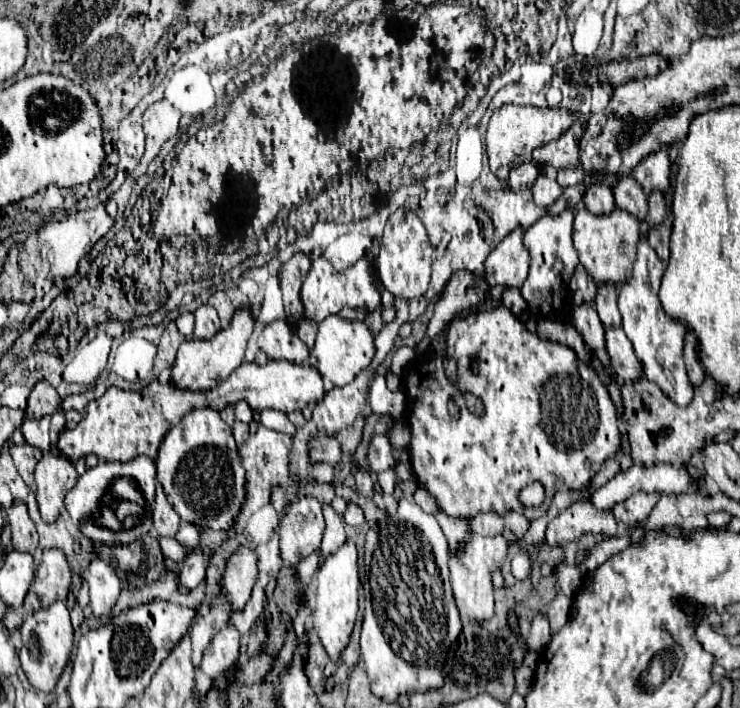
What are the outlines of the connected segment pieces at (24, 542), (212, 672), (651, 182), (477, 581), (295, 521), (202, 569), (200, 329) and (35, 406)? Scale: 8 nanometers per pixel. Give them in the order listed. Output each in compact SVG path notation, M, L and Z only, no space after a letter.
M16 501L8 511L8 521L10 521L10 527L12 527L14 549L34 555L34 551L38 547L38 533L36 533L36 527L34 527L30 515L28 515L26 505Z
M228 625L220 629L216 637L210 641L208 649L204 651L200 669L212 679L222 677L226 669L234 665L234 661L238 659L240 655L238 651L240 651L240 633L238 629L234 629L234 625Z
M660 149L652 155L648 155L646 159L642 159L634 171L632 177L642 185L644 193L650 195L654 189L658 191L668 191L670 187L670 159L668 159L668 151Z
M472 535L470 541L464 545L464 549L450 559L450 581L452 581L452 591L454 599L458 605L458 611L462 617L476 619L478 623L484 623L492 619L494 615L494 587L492 587L492 571L500 569L500 565L506 561L510 543L502 537L482 537L482 535Z
M300 497L292 503L280 523L280 557L288 565L296 565L300 559L314 553L324 533L322 507L314 497Z
M200 549L192 551L190 557L186 557L184 561L184 569L180 571L180 583L188 589L198 587L198 583L206 577L208 565L210 565L210 555L206 555Z
M202 305L200 309L196 309L194 315L196 315L196 327L194 327L196 339L210 339L222 329L218 313L214 307Z
M38 381L28 397L26 417L28 419L42 419L46 415L52 415L58 409L60 395L48 381Z

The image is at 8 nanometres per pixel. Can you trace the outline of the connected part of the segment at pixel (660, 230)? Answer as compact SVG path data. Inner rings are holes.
M668 217L662 225L650 229L650 235L648 235L648 241L650 241L652 249L658 253L658 257L662 261L668 261L668 257L670 257L670 249L668 249L670 231L672 231L672 223L670 223L670 217Z

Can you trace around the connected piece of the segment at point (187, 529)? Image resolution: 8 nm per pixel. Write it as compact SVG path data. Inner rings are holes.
M182 523L180 525L180 531L176 533L176 539L188 547L188 549L196 549L200 545L200 529L196 525L190 525L190 523Z

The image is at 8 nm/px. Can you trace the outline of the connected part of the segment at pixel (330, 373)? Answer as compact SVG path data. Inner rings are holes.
M340 315L326 317L320 323L320 331L316 337L316 345L312 349L312 355L318 359L316 369L320 375L328 381L332 381L336 387L348 385L362 369L370 365L374 359L374 335L370 333L368 325L364 321L348 321L342 319Z

